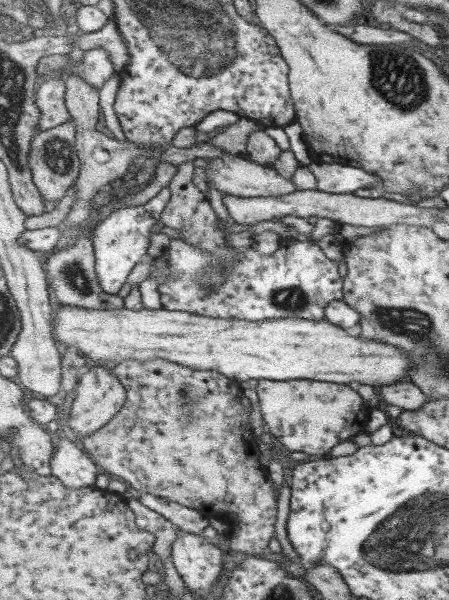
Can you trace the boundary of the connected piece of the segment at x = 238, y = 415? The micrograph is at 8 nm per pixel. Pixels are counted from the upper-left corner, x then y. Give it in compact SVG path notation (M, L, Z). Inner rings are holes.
M126 359L121 361L113 368L117 377L124 383L128 390L128 399L123 406L123 409L111 422L93 435L83 438L82 444L87 452L90 453L96 464L103 468L108 476L123 479L129 483L131 487L138 490L140 493L150 492L155 495L166 497L171 501L180 503L181 505L190 507L191 509L201 510L202 513L209 519L221 519L219 515L213 515L213 511L217 513L229 513L235 511L237 507L237 515L241 517L227 517L227 521L231 523L231 533L227 539L227 545L231 550L242 552L248 555L266 555L268 554L269 543L275 535L275 525L277 525L277 517L279 517L279 497L275 483L271 481L271 475L267 471L266 464L262 461L261 449L259 449L259 440L253 436L253 429L249 424L249 411L243 407L241 397L243 397L243 389L239 385L239 381L231 381L226 375L215 370L199 371L192 367L185 367L181 363L173 363L164 359L155 359L153 361L136 361L136 359ZM193 449L207 449L207 455L201 457L201 453L191 453Z

